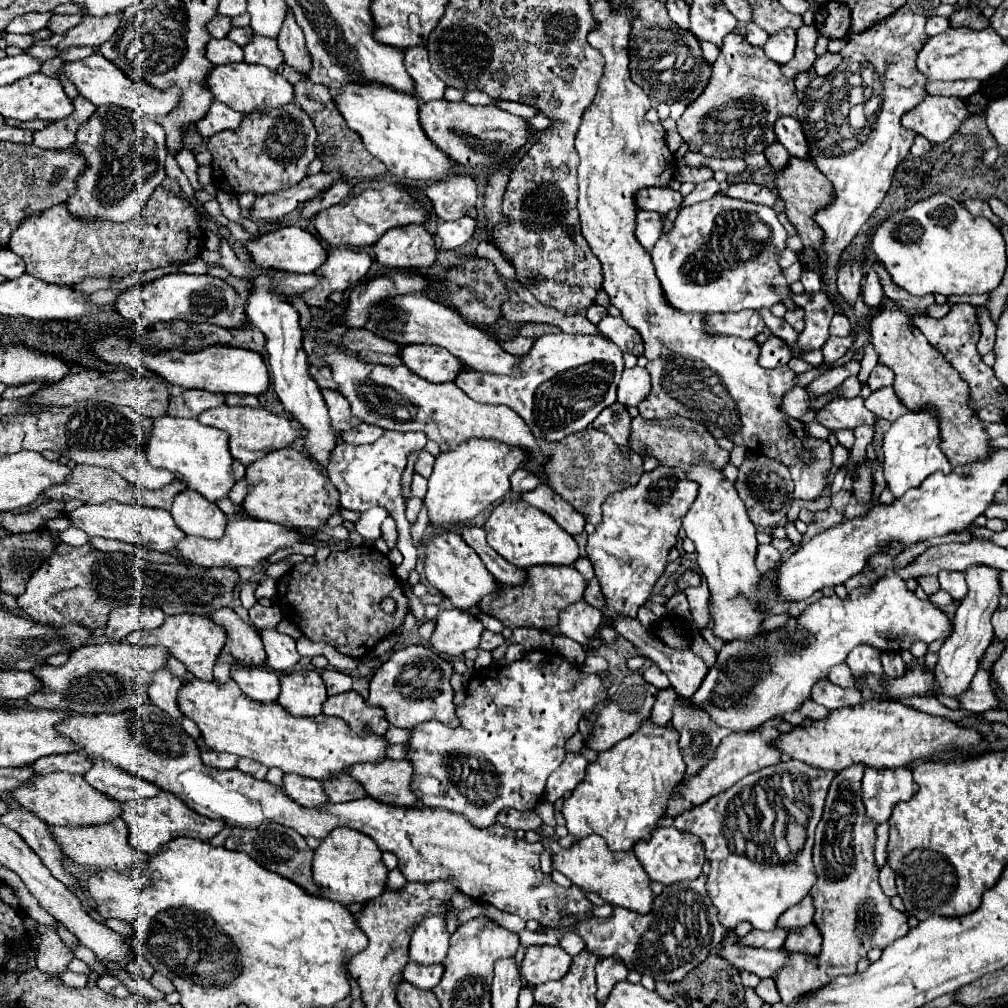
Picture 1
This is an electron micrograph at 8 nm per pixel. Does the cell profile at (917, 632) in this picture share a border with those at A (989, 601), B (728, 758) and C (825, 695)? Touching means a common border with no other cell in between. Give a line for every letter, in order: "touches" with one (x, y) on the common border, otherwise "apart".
A: touches (952, 632)
B: touches (759, 727)
C: touches (814, 686)

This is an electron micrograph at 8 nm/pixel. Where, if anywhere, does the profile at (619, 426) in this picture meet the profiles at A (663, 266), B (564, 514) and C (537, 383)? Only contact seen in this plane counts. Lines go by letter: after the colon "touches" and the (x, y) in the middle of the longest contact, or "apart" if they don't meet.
A: apart
B: apart
C: touches (602, 410)

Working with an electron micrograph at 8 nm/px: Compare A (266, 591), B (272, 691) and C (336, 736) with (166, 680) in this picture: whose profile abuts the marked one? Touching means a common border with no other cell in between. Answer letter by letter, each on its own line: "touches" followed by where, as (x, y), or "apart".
A: apart
B: apart
C: touches (177, 701)

